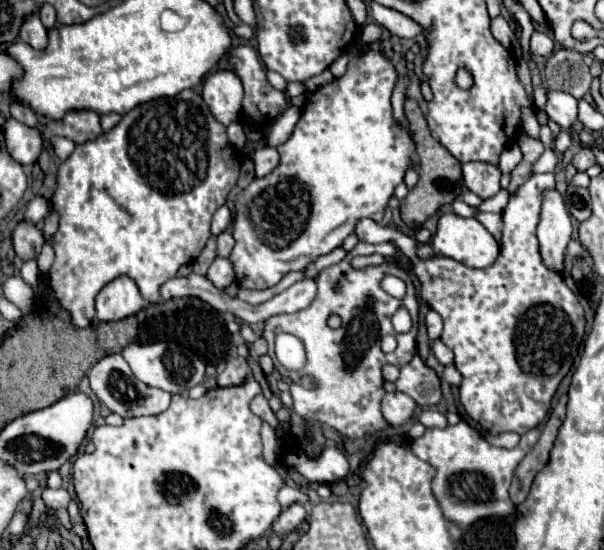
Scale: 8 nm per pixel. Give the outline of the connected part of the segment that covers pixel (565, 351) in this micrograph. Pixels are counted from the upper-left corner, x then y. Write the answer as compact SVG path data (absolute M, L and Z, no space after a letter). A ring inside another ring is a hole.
M532 174L516 190L516 194L510 196L508 206L502 212L504 226L500 238L500 256L484 270L468 268L446 256L420 258L414 238L398 232L392 226L380 226L370 218L358 220L354 228L354 234L360 242L392 242L410 258L414 274L422 286L422 300L444 320L444 332L440 340L454 352L454 366L462 374L460 404L472 420L482 424L482 428L492 434L516 432L522 436L546 418L556 388L570 372L584 336L584 310L578 298L566 286L562 276L544 264L538 248L536 226L540 216L540 194L548 186L554 186L554 174Z

